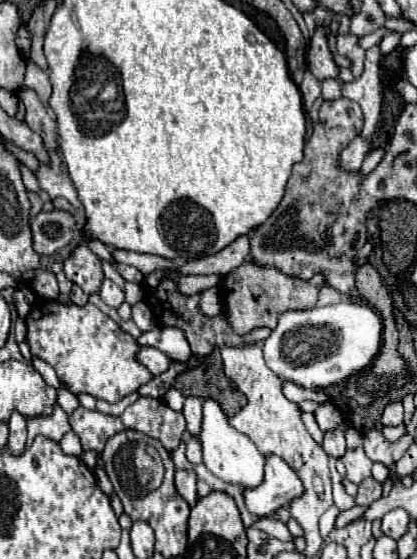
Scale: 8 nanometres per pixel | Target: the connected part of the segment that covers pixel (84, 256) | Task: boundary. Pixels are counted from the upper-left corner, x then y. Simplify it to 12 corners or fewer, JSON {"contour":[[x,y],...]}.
{"contour":[[79,244],[65,260],[65,276],[95,294],[103,282],[101,260]]}

